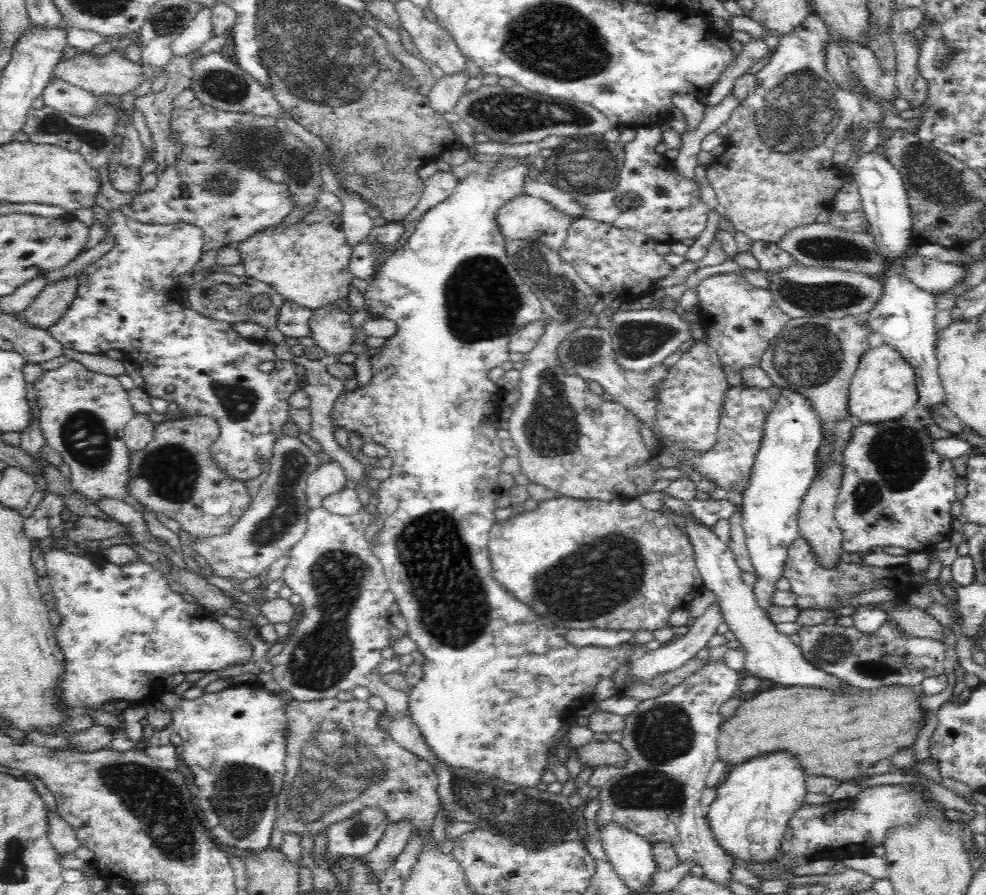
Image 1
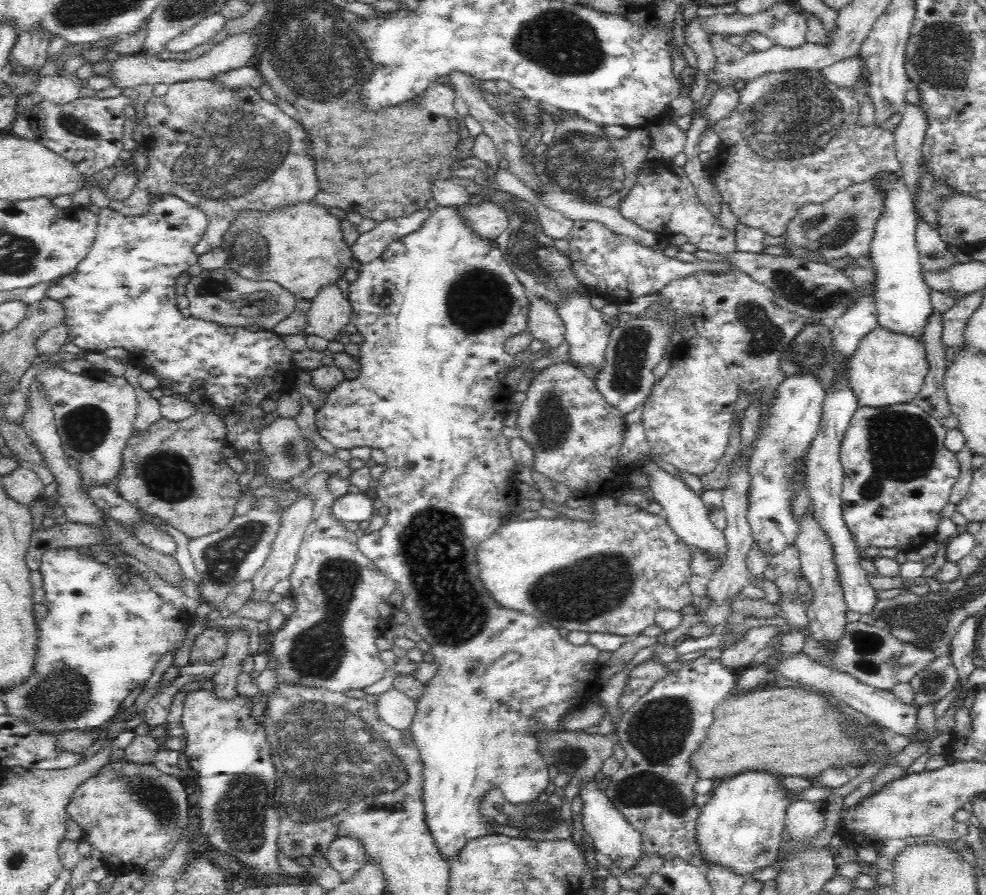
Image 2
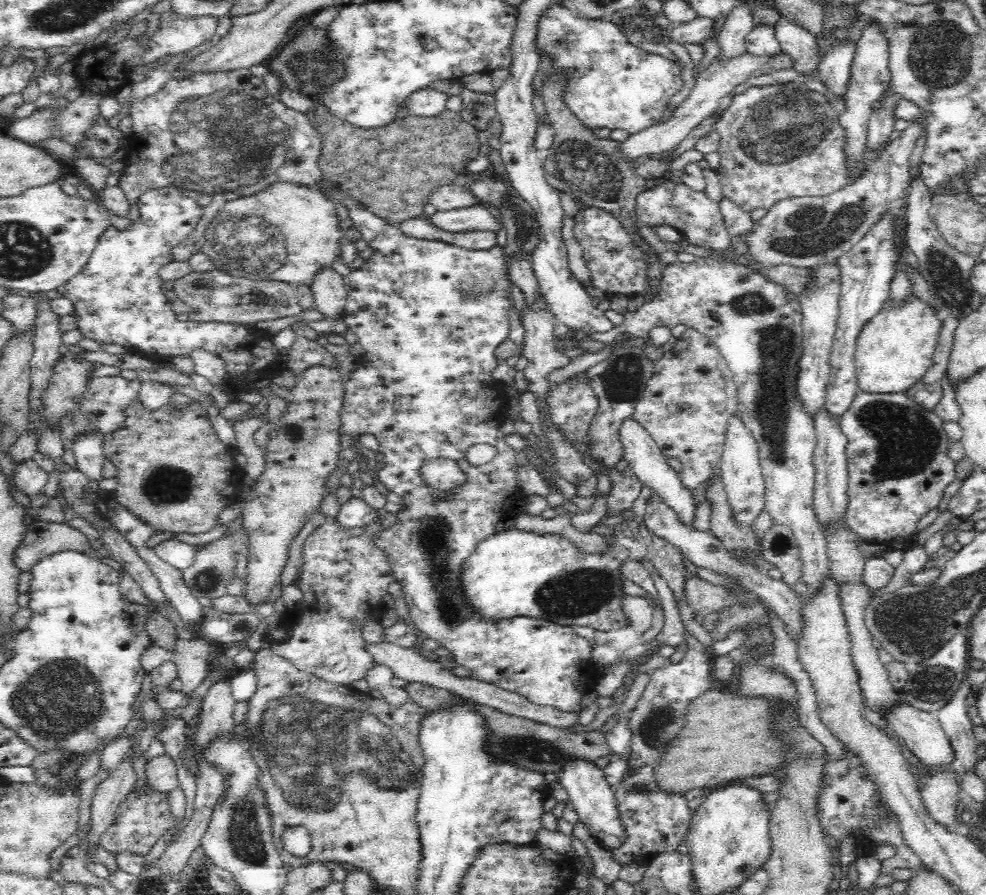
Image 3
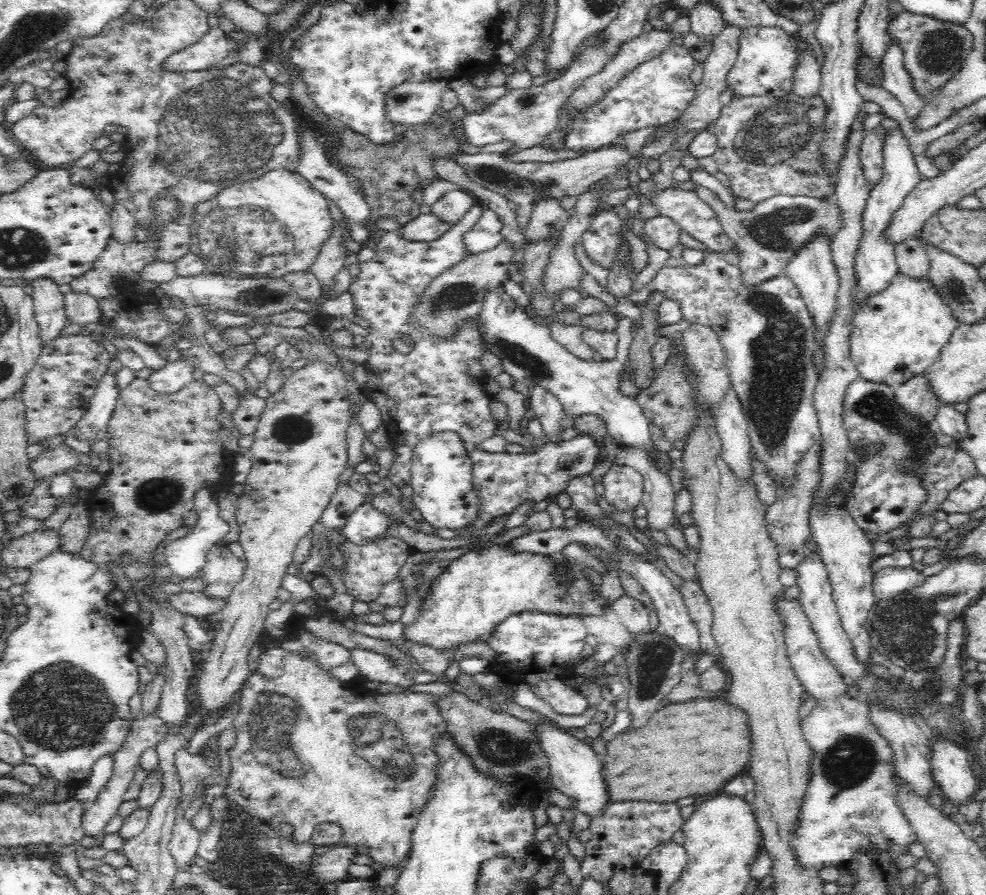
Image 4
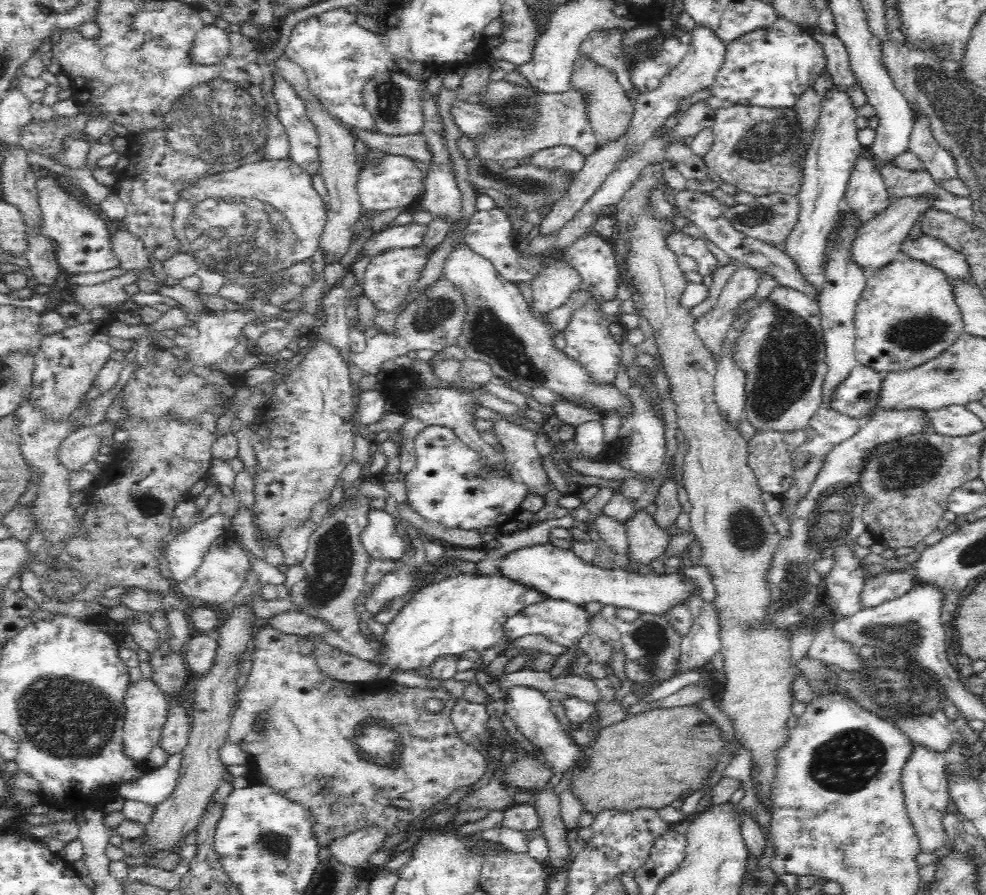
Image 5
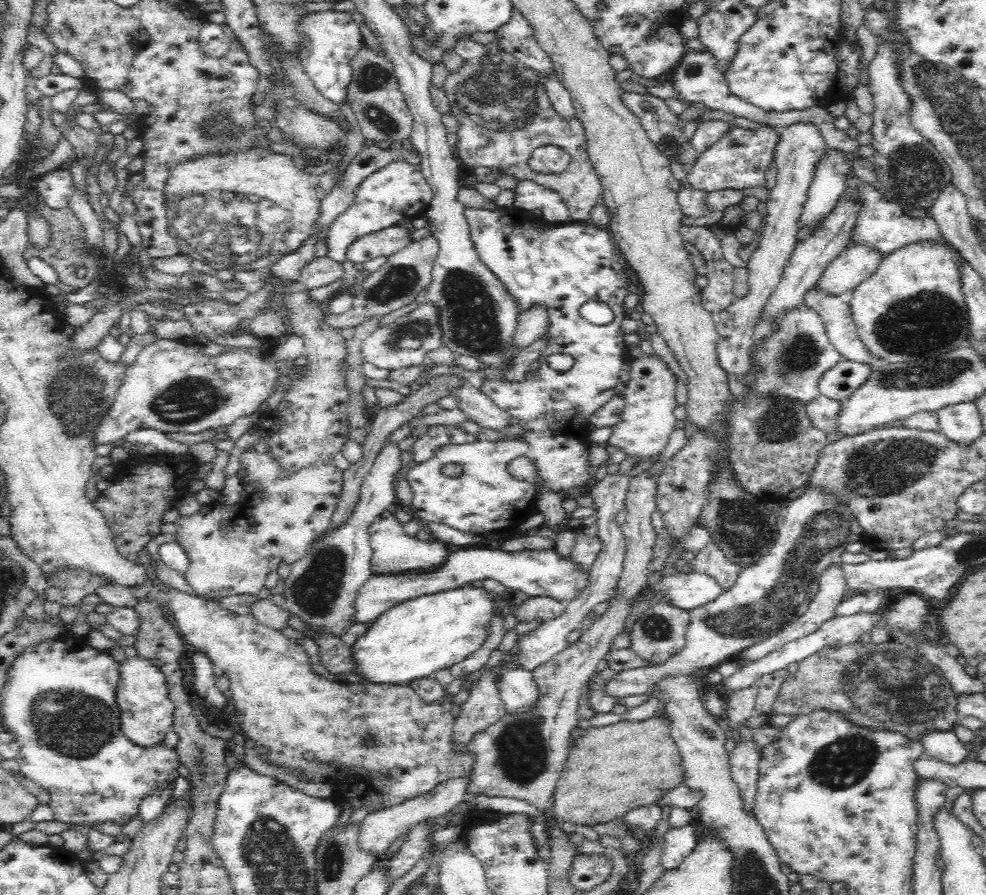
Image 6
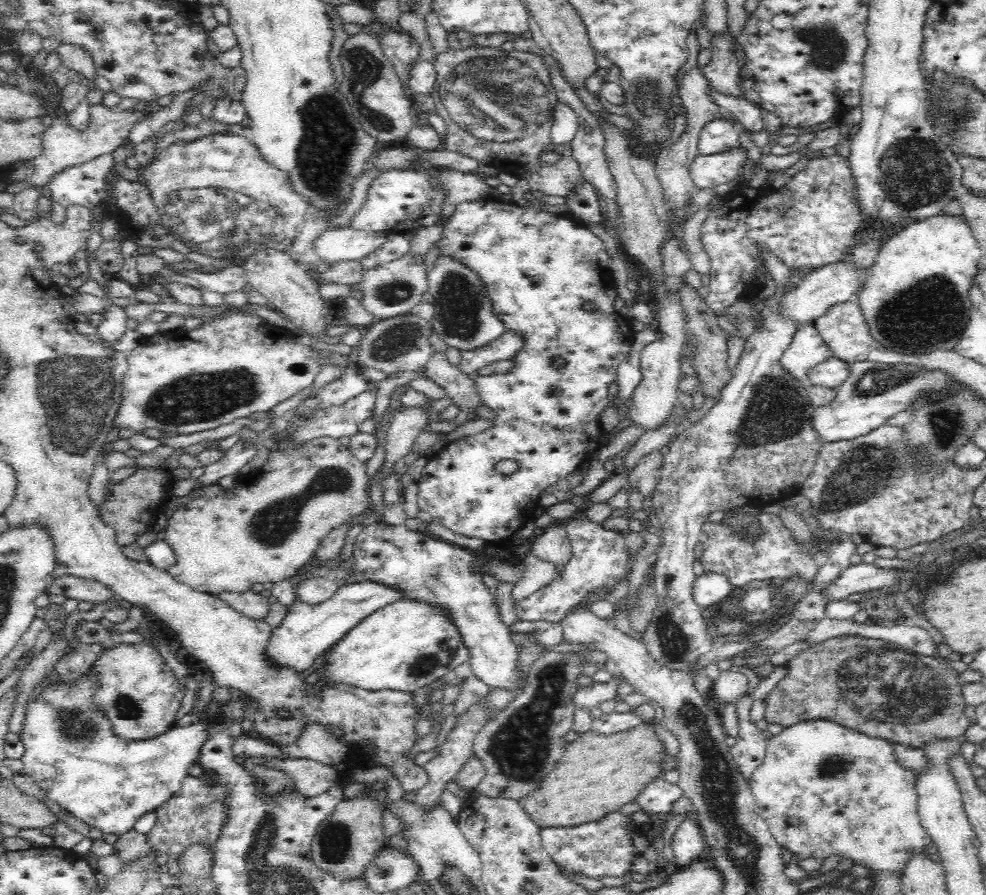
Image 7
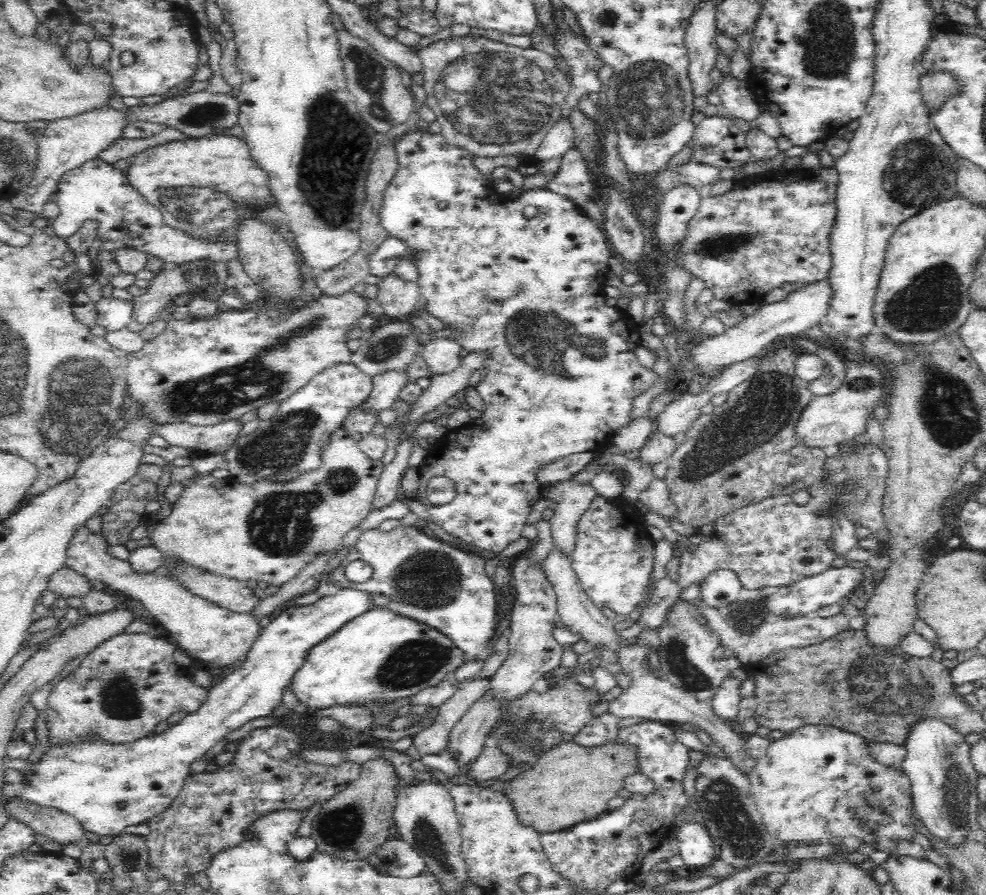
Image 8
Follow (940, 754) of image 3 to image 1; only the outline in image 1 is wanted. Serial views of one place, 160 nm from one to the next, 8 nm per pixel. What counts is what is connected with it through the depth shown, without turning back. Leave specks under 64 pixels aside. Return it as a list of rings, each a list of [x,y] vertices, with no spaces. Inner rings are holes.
[[[677,501],[672,505],[675,512],[684,518],[683,533],[688,537],[695,552],[695,563],[703,578],[703,590],[714,592],[719,600],[725,617],[723,629],[732,631],[736,640],[740,640],[746,647],[743,673],[780,682],[784,687],[804,686],[814,690],[827,690],[831,694],[844,694],[845,692],[845,696],[848,696],[852,692],[850,688],[853,688],[848,681],[809,664],[800,646],[791,642],[788,635],[778,632],[776,626],[765,616],[765,610],[759,606],[753,586],[743,581],[741,570],[734,558],[734,551],[730,549],[728,542],[718,539],[712,527],[702,526],[700,522],[691,518],[690,507]]]

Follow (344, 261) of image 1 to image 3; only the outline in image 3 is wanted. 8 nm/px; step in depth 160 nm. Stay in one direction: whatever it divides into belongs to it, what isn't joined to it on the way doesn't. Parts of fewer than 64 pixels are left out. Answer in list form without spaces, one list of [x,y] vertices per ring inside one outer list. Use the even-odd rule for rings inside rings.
[[[276,180],[276,182],[272,182],[270,186],[266,186],[264,190],[260,190],[260,192],[240,195],[239,197],[228,199],[224,202],[216,216],[214,216],[206,226],[206,244],[202,246],[201,252],[206,256],[206,258],[210,259],[212,262],[212,268],[232,276],[244,277],[251,281],[275,280],[290,283],[294,286],[295,284],[310,286],[313,276],[318,272],[318,270],[322,267],[332,266],[335,259],[341,256],[340,245],[344,230],[340,227],[334,205],[335,202],[328,200],[317,188],[309,188],[308,186],[303,186],[303,184],[297,184],[296,182],[283,182],[283,180]]]

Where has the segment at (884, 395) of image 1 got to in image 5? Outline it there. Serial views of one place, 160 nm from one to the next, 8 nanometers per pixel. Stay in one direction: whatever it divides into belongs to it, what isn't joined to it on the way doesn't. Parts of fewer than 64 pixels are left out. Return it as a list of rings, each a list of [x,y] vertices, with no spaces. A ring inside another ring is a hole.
[[[899,256],[865,277],[864,290],[856,301],[853,319],[857,361],[882,374],[912,368],[935,359],[965,333],[962,310],[956,303],[952,280],[938,267],[910,257]]]

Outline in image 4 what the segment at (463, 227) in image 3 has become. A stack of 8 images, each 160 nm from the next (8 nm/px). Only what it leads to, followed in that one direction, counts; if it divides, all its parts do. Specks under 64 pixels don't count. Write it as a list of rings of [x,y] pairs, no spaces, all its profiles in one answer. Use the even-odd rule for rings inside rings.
[[[428,213],[417,216],[405,225],[400,225],[397,233],[402,240],[408,242],[432,242],[440,238],[440,235],[449,228],[450,226],[444,224],[432,213]]]

